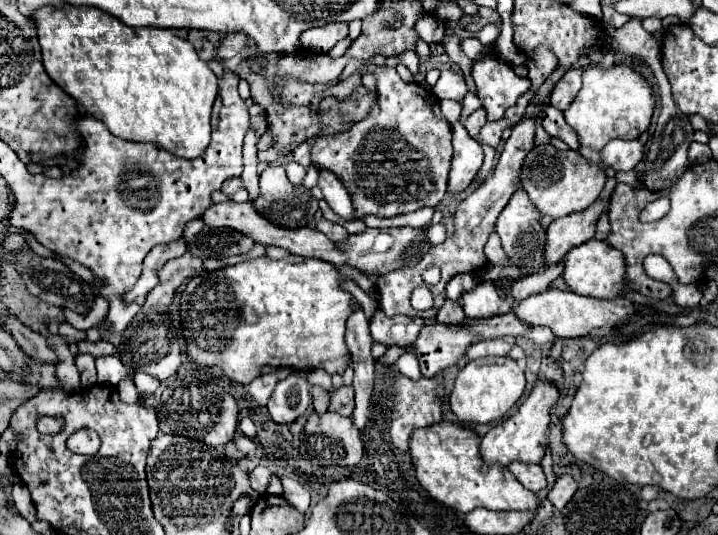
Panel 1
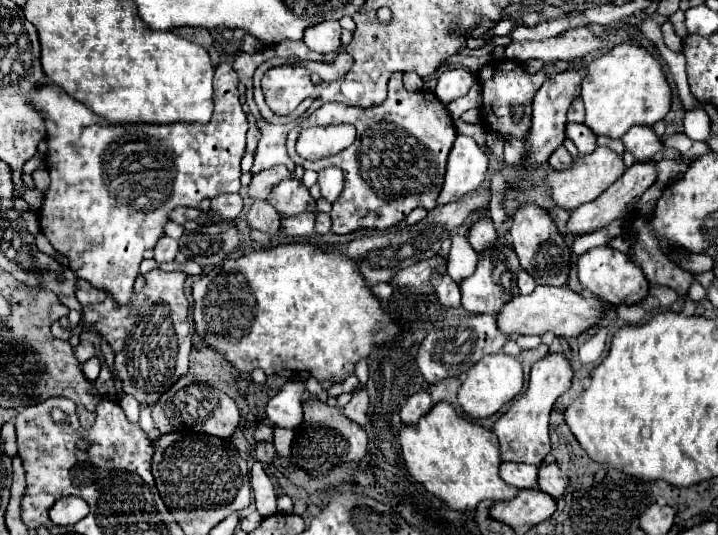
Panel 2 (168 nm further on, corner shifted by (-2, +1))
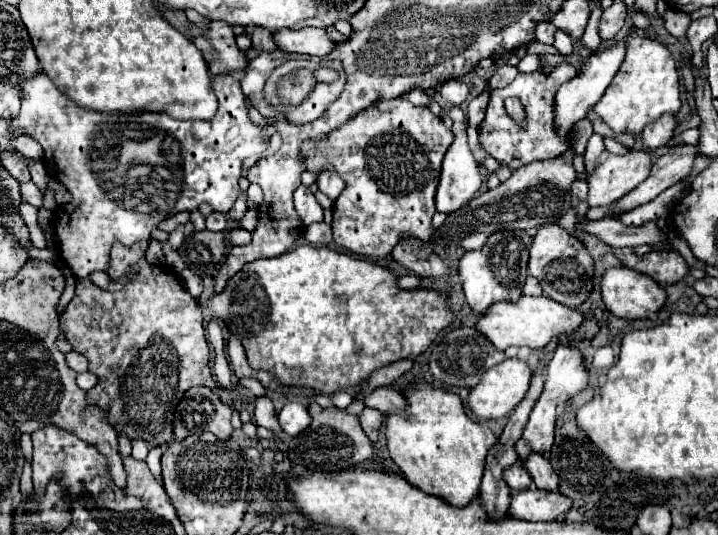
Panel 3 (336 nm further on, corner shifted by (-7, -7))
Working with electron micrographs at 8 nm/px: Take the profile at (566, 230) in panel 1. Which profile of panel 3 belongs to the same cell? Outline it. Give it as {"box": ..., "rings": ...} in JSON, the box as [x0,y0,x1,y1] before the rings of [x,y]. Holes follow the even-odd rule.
{"box":[614,144,698,214],"rings":[[[682,144],[682,146],[676,146],[676,152],[670,150],[664,156],[660,156],[652,166],[650,176],[638,188],[634,188],[632,194],[626,194],[624,198],[620,198],[614,204],[616,214],[628,212],[628,210],[632,210],[636,206],[642,206],[646,202],[654,200],[666,188],[682,182],[686,176],[690,176],[696,154],[698,154],[696,146]]]}

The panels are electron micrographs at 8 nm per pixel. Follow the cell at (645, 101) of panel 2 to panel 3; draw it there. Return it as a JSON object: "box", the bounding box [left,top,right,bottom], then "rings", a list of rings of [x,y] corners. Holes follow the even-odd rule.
{"box":[594,38,680,132],"rings":[[[630,38],[622,68],[606,88],[604,98],[594,106],[594,112],[616,132],[642,132],[648,122],[654,122],[664,112],[676,114],[680,110],[680,78],[676,60],[670,50],[648,38]]]}

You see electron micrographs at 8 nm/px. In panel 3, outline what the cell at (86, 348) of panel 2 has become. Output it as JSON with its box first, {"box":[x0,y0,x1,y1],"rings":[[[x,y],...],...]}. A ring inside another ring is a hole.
{"box":[66,352,88,372],"rings":[[[68,352],[66,354],[66,364],[76,372],[86,372],[88,370],[86,358],[82,358],[82,354],[78,354],[78,352]]]}

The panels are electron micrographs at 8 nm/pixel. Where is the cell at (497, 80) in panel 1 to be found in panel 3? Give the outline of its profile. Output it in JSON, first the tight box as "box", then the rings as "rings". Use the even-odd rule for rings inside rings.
{"box":[478,64,578,170],"rings":[[[560,64],[550,76],[544,76],[540,72],[532,72],[532,74],[518,74],[516,80],[502,88],[502,90],[492,90],[490,92],[490,102],[486,108],[486,118],[484,122],[478,126],[478,138],[480,144],[484,146],[484,150],[496,158],[502,166],[516,170],[528,162],[536,162],[536,160],[548,160],[554,156],[564,154],[570,148],[568,136],[562,138],[556,130],[556,122],[554,122],[554,96],[558,92],[558,88],[568,82],[570,78],[574,78],[578,72],[572,64]],[[508,96],[520,98],[524,110],[526,110],[526,120],[524,124],[516,124],[512,122],[512,118],[508,116],[508,112],[504,110],[504,100]]]}

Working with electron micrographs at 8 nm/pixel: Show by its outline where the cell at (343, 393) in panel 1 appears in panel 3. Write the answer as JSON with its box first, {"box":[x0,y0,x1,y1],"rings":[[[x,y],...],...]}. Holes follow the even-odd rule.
{"box":[360,408,382,442],"rings":[[[364,408],[360,414],[360,424],[366,432],[366,436],[376,442],[378,440],[378,432],[380,432],[380,424],[382,424],[382,412],[374,410],[374,408]]]}

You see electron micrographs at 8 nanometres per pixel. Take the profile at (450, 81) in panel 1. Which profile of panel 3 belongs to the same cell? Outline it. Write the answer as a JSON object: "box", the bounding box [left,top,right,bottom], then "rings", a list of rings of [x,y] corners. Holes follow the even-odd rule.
{"box":[440,80,470,106],"rings":[[[446,80],[440,86],[440,94],[442,98],[452,104],[452,106],[460,106],[466,102],[466,98],[470,96],[470,88],[462,82],[462,80]]]}

